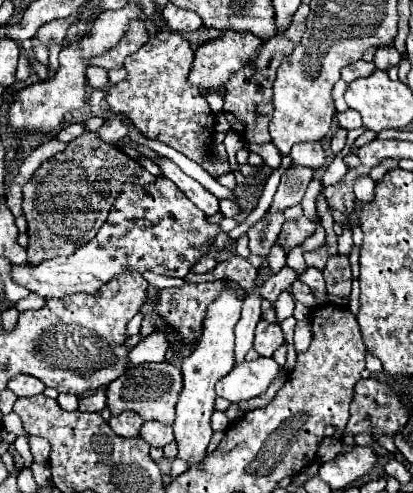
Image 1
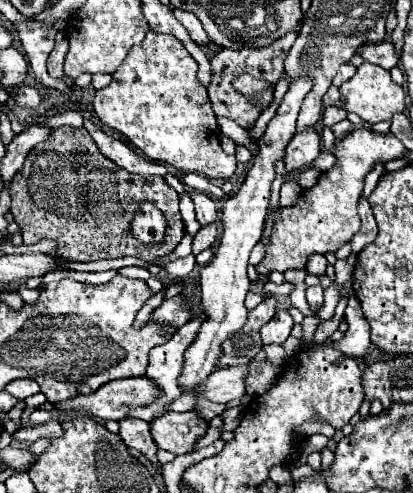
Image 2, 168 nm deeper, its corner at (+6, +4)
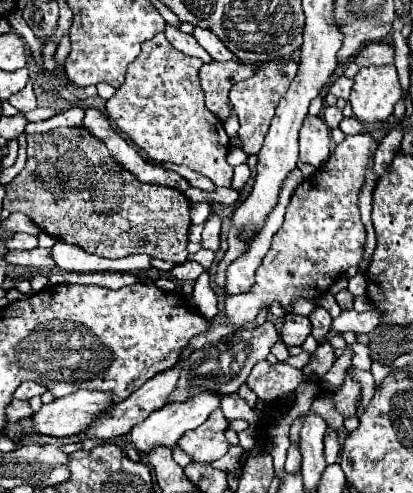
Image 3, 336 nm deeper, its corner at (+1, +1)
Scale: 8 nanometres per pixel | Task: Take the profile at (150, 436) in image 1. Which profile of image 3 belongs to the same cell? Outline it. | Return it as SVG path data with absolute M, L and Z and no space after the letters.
M215 409L201 427L185 433L185 437L181 437L177 445L187 455L191 455L193 461L211 463L215 459L221 459L229 449L229 443L225 439L227 427L229 421L221 413L221 409Z

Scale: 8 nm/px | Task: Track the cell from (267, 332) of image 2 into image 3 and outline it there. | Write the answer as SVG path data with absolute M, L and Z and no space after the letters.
M295 313L285 315L285 323L281 329L281 339L285 345L303 345L303 341L311 335L311 321L309 317L301 317Z

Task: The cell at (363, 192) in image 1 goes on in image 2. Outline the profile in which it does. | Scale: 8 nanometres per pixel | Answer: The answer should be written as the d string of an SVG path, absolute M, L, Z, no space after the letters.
M362 196L360 204L358 204L358 212L362 218L362 226L360 230L352 236L352 252L360 252L366 244L370 244L376 238L376 220L372 214L372 208L368 206L368 200Z

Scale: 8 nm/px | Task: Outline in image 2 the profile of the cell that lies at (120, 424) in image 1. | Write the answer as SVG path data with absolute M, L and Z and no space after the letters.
M124 418L118 422L120 424L120 438L124 440L124 444L128 448L136 448L140 450L156 468L158 472L162 472L160 468L160 462L156 458L156 444L152 442L152 436L150 436L150 428L148 428L148 422L144 420L136 420L136 418Z

